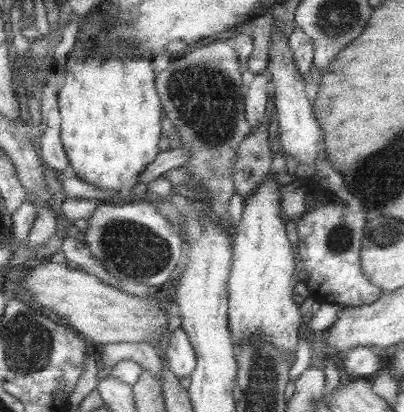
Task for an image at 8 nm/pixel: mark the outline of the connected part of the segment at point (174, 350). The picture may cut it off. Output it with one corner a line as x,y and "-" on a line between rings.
181,327
176,328
170,333
170,343
164,353
167,359
167,368
170,369
174,376
186,378
196,368
194,350
186,332

